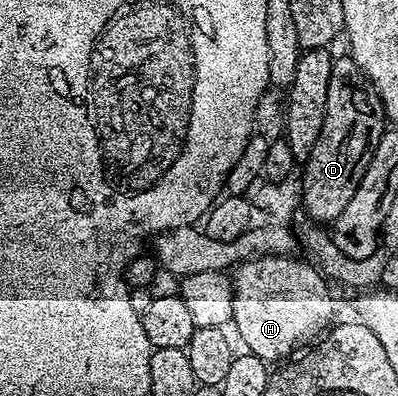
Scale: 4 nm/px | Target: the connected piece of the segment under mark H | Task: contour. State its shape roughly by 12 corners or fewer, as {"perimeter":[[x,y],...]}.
{"perimeter":[[282,255],[234,268],[233,328],[283,361],[336,318],[324,276]]}

